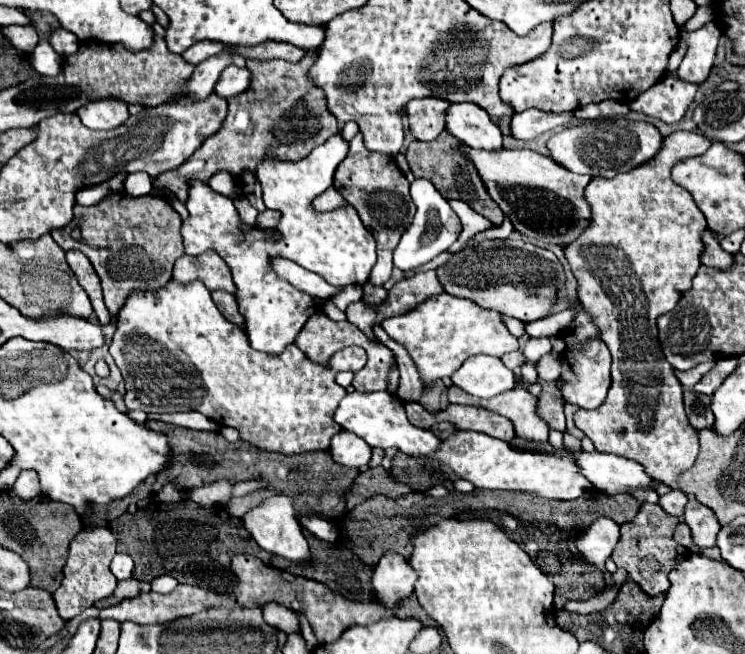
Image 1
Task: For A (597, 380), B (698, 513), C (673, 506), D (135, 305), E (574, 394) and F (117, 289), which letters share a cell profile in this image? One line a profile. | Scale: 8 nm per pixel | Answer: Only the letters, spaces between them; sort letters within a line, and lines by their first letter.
A E
B
C
D
F

